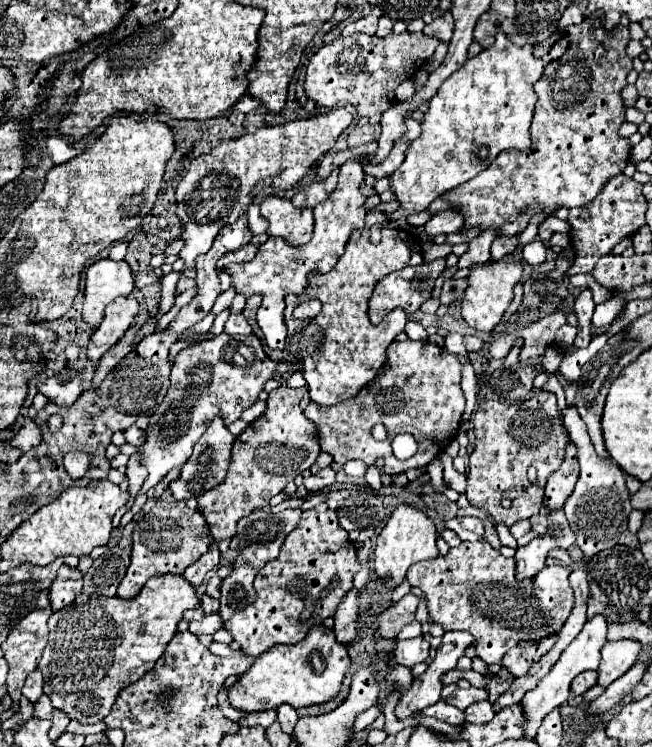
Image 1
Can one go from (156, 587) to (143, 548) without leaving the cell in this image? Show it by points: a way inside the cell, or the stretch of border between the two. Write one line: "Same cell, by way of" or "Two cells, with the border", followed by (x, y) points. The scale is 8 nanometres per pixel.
Two cells, with the border (117, 596), (120, 599), (130, 600), (140, 593), (142, 587), (152, 577), (164, 576), (165, 574), (182, 575)

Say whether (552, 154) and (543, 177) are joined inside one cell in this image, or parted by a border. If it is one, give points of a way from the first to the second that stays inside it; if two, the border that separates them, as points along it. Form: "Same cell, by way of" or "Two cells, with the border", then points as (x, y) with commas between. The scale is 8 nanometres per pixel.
Same cell, by way of (547, 166)

